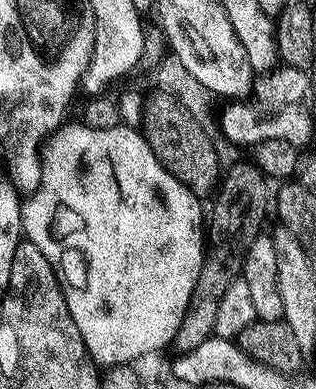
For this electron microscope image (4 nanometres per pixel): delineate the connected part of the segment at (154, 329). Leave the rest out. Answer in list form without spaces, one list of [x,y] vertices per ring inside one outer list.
[[[84,121],[66,122],[49,136],[41,152],[41,183],[24,200],[21,208],[21,226],[24,238],[30,239],[37,246],[39,253],[51,261],[53,270],[61,281],[61,289],[65,292],[67,309],[79,329],[85,342],[88,358],[102,368],[133,365],[144,355],[165,347],[177,335],[181,322],[187,319],[189,302],[193,296],[195,285],[199,281],[201,266],[207,256],[207,243],[203,238],[203,223],[201,227],[201,207],[198,196],[193,195],[176,179],[155,157],[149,142],[143,138],[142,132],[136,126],[112,127],[111,129],[95,129]]]

